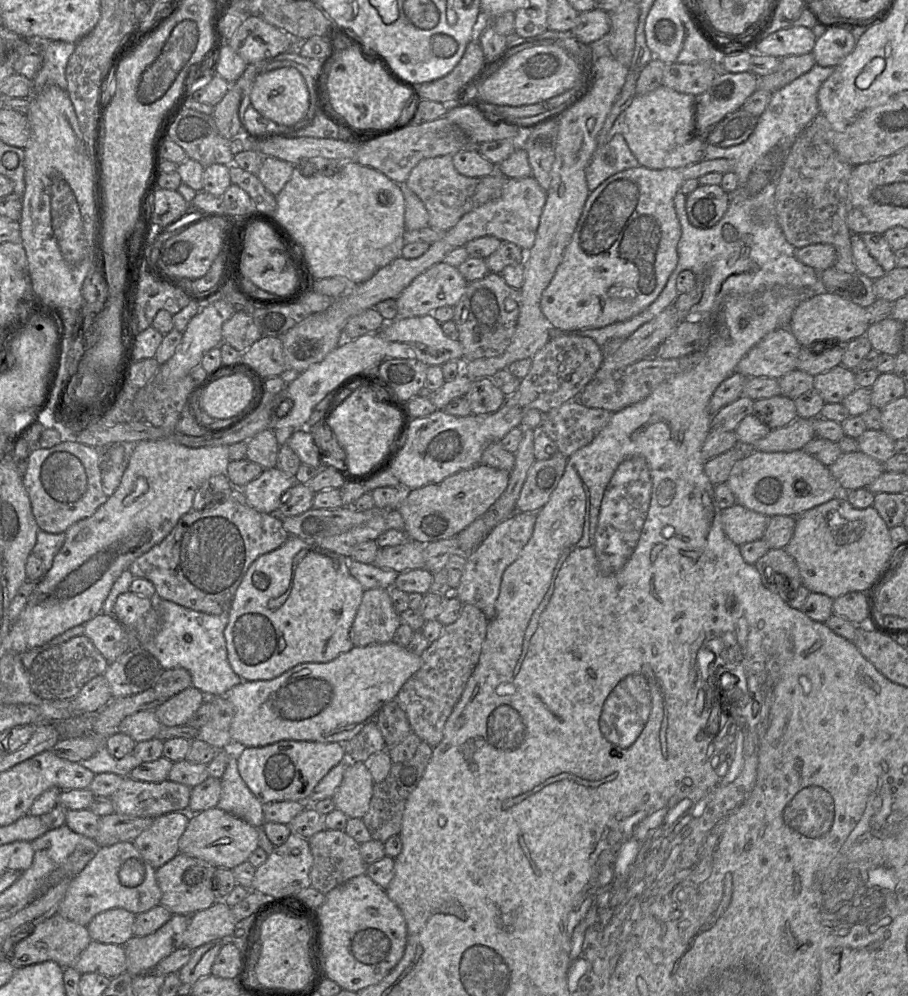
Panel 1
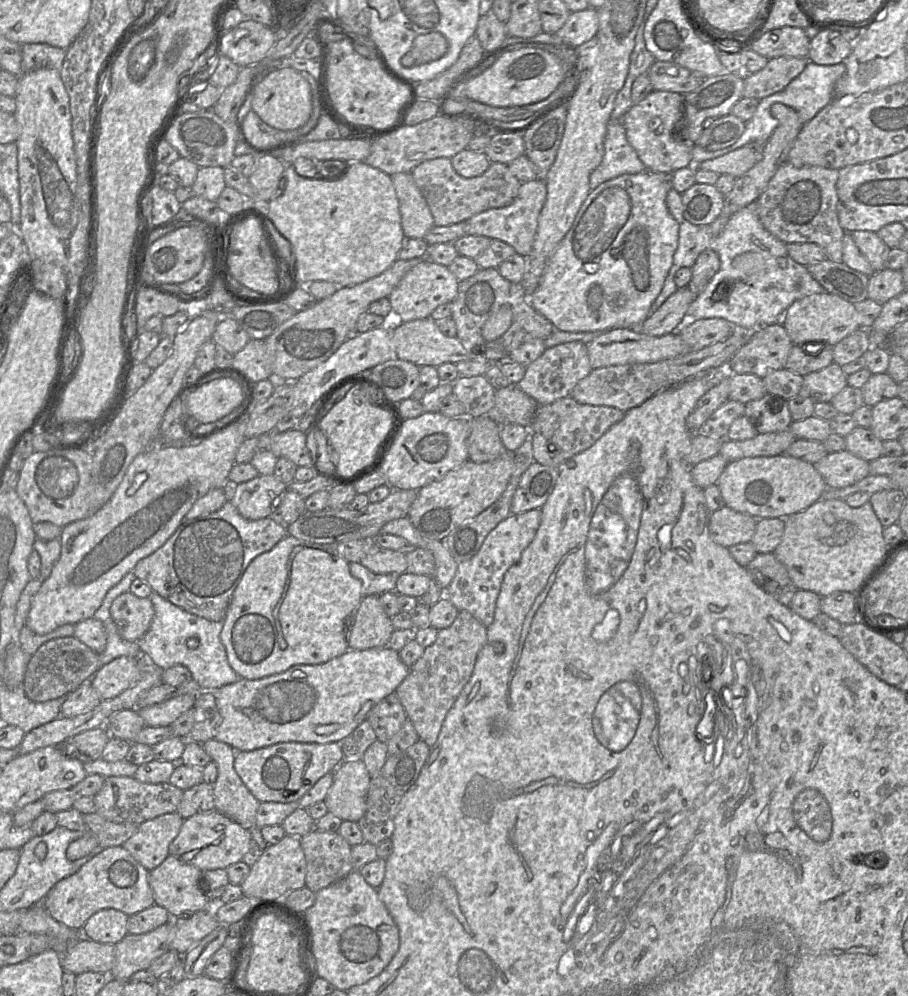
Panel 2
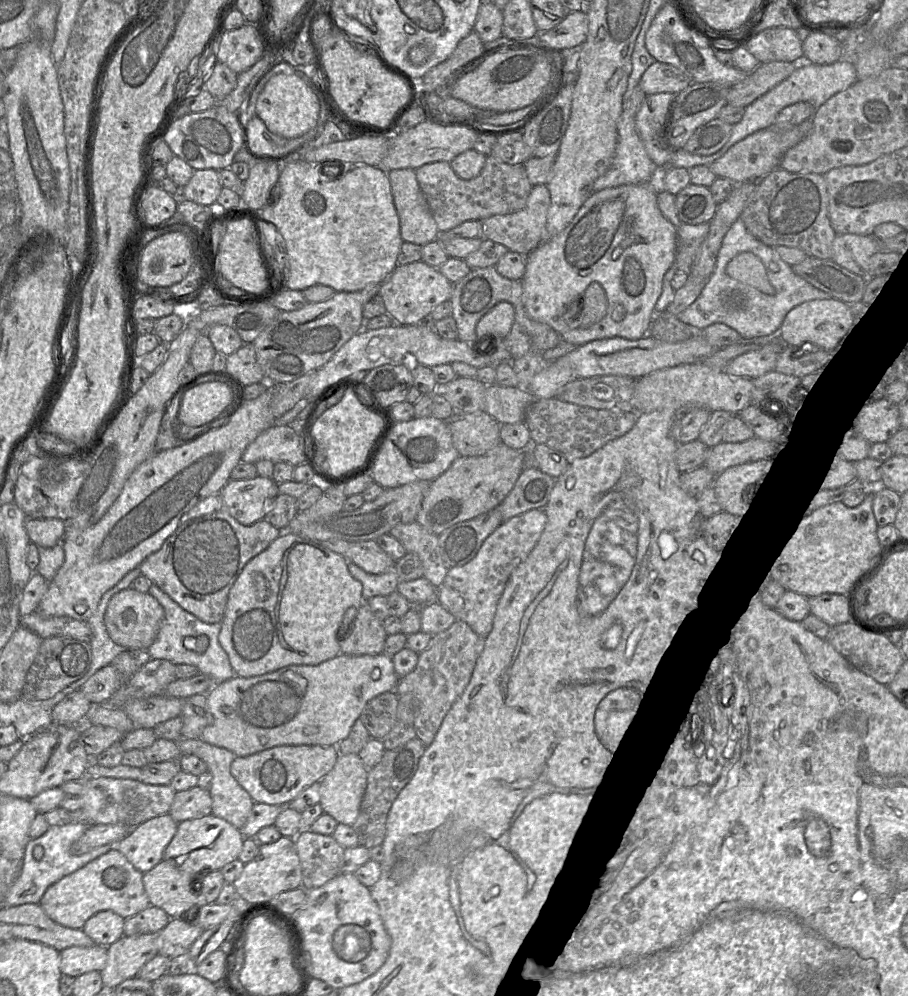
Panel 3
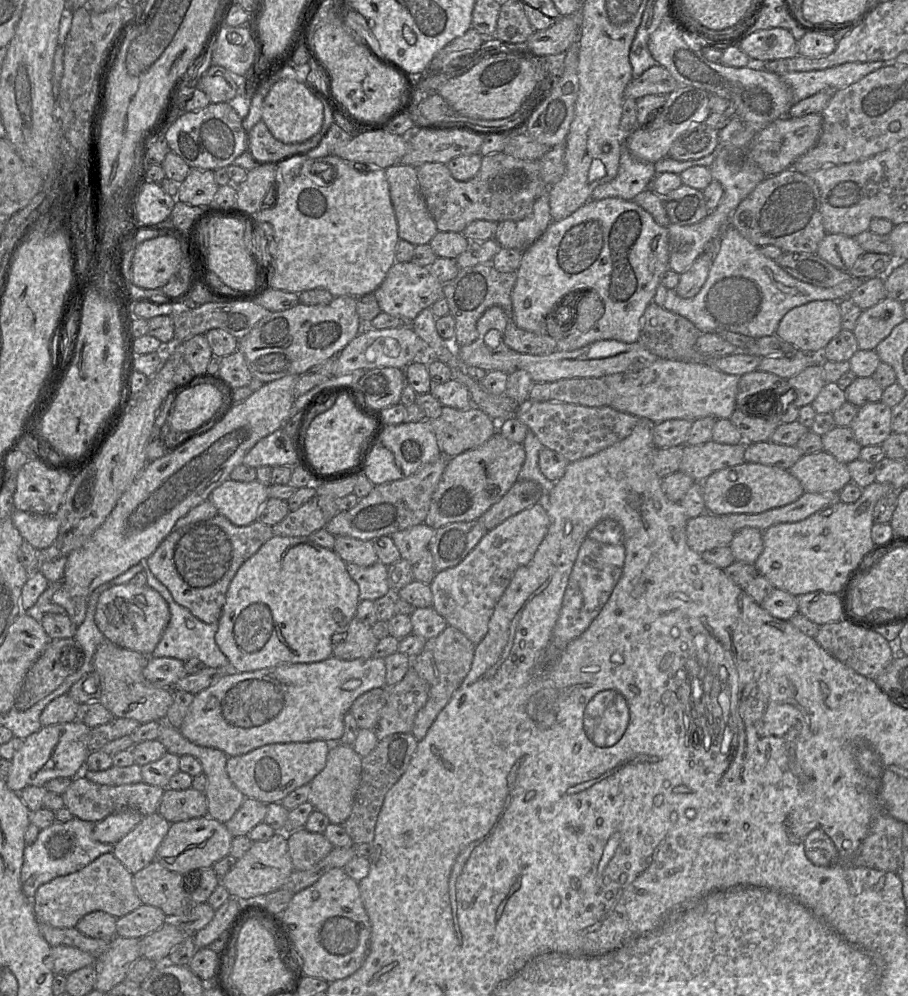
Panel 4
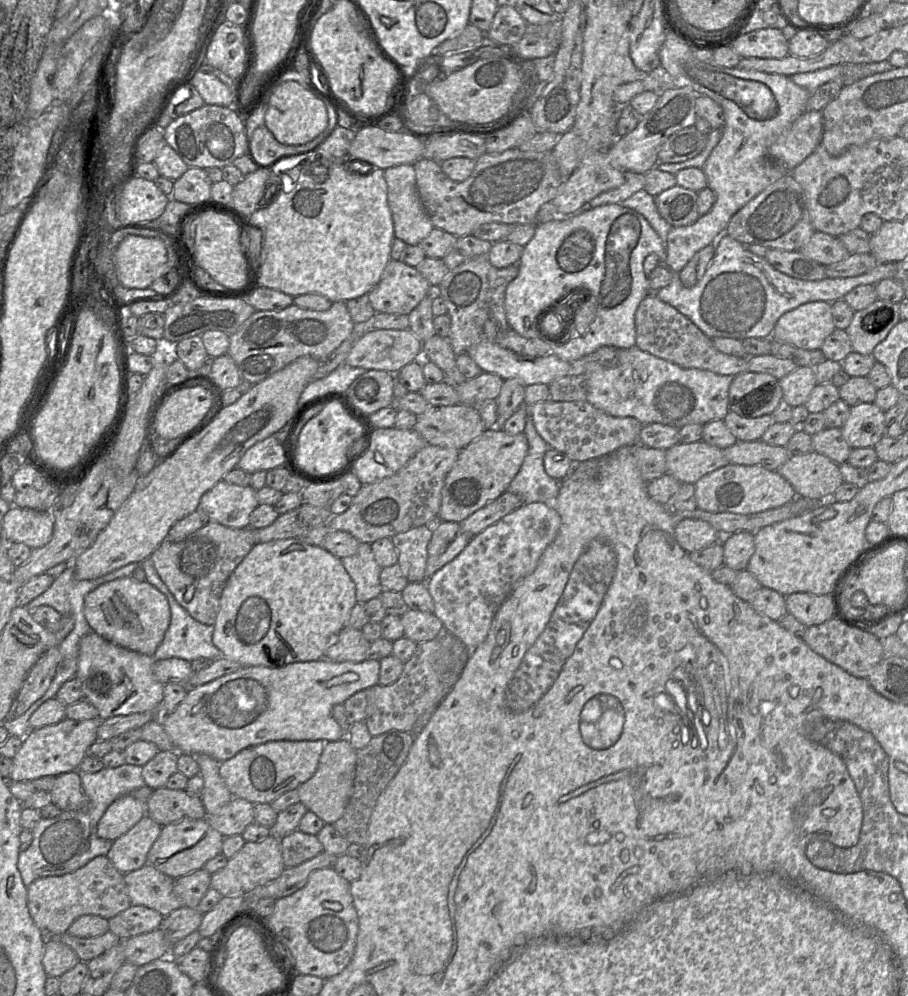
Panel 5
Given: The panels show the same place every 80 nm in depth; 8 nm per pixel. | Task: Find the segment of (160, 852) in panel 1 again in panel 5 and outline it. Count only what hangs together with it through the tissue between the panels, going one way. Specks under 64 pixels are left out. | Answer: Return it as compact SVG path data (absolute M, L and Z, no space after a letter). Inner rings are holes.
M145 815L133 828L112 842L108 859L126 874L146 865L147 854L160 835L162 826Z

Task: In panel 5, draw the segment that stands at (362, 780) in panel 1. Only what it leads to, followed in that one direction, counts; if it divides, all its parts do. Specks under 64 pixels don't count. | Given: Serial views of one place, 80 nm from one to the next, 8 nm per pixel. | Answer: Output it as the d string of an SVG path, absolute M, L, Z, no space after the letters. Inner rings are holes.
M347 739L326 742L315 773L310 779L296 788L300 802L325 823L334 823L342 816L345 806L352 794L355 767L356 750Z

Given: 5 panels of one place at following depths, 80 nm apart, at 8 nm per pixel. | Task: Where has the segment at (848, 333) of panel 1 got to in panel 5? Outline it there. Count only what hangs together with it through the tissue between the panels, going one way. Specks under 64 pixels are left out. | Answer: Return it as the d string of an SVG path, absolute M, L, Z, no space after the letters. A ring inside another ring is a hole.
M813 301L784 313L776 322L771 337L765 339L817 350L835 329L831 303Z

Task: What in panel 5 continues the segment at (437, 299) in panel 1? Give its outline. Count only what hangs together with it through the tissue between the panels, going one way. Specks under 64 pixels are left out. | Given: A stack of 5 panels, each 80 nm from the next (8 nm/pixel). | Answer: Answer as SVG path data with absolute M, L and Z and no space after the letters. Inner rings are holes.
M390 259L368 297L376 312L408 315L434 289L416 267Z

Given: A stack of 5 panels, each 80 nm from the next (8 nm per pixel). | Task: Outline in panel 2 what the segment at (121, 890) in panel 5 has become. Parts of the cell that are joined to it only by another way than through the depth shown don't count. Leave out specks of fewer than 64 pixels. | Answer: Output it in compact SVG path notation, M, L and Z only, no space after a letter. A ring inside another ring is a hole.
M123 846L109 847L76 873L59 881L41 904L56 921L74 930L82 930L86 921L99 910L113 908L131 916L154 905L148 874L149 871Z

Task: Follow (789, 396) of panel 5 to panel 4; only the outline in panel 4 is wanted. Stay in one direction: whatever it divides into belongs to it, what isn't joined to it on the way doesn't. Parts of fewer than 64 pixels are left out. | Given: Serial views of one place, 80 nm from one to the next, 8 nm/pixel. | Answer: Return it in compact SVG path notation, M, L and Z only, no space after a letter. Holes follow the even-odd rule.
M821 365L807 367L787 381L796 393L793 403L798 408L810 405L826 384Z

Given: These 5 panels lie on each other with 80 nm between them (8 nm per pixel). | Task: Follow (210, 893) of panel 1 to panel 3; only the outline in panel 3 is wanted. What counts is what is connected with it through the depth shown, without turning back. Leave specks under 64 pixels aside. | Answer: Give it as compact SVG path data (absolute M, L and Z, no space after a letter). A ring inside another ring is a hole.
M160 861L143 873L150 905L163 909L170 918L194 920L195 911L207 904L200 902L200 884L196 882L199 875L179 870L167 861Z

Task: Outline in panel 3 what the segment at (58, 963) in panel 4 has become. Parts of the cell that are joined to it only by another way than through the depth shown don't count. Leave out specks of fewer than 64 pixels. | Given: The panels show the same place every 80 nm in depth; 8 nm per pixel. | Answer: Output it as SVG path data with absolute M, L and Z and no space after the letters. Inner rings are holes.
M94 944L90 947L72 946L60 951L60 970L76 978L90 971L101 971L107 961L107 947Z

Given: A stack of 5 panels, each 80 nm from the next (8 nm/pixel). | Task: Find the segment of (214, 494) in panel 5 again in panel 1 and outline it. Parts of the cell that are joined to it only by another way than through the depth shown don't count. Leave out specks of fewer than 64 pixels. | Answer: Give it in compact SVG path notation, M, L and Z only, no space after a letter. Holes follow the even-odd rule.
M274 467L264 469L256 479L239 489L243 491L247 503L252 508L272 514L295 484L295 476L286 475Z

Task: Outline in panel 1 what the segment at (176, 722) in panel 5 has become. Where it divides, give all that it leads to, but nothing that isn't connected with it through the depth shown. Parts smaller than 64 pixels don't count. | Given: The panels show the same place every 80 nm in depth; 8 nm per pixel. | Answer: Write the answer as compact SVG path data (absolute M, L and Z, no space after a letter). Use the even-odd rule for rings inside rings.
M394 642L354 646L325 663L301 663L271 680L242 681L225 697L234 707L230 736L234 748L263 747L280 740L306 740L322 743L349 741L370 722L378 711L395 699L402 685L421 666L421 657Z

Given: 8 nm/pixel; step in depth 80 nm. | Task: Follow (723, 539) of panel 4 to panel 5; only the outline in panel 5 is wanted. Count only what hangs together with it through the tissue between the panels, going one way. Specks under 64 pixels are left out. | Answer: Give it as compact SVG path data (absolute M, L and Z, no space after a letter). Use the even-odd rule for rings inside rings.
M678 519L674 530L675 539L687 552L694 552L720 541L726 534L720 534L711 524L700 519Z

